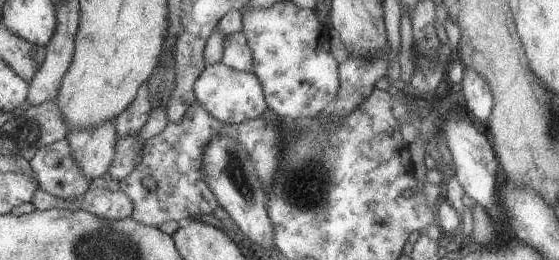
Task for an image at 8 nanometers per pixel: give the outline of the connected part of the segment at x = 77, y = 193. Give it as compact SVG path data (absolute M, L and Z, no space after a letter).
M66 138L40 147L29 161L41 189L63 199L81 197L94 179L85 176Z

